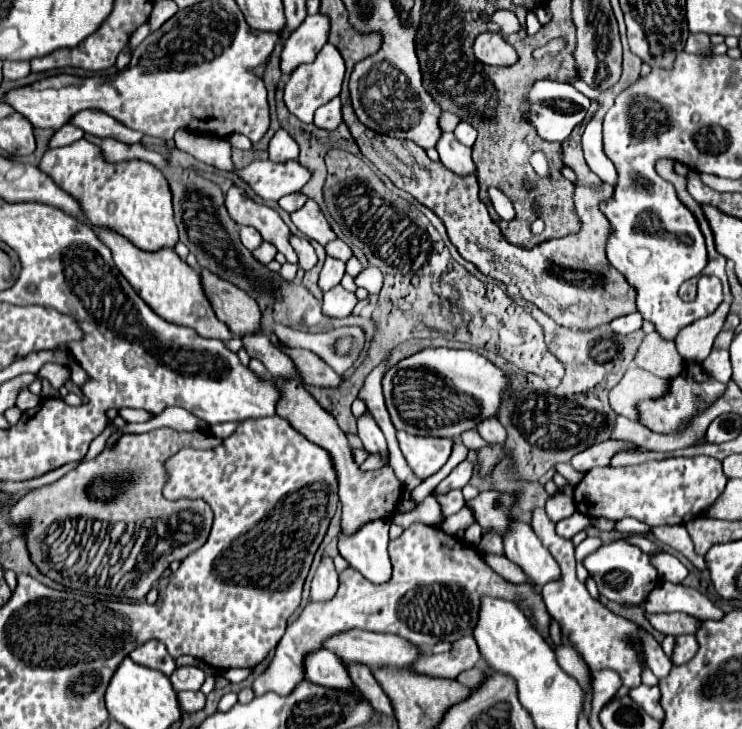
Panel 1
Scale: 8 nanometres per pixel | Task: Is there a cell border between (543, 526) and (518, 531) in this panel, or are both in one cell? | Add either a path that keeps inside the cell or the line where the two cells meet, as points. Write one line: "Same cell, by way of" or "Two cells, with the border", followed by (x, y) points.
Two cells, with the border (531, 524), (543, 545), (552, 553), (554, 560), (558, 562), (561, 572), (560, 579), (548, 582), (548, 584), (542, 587)

